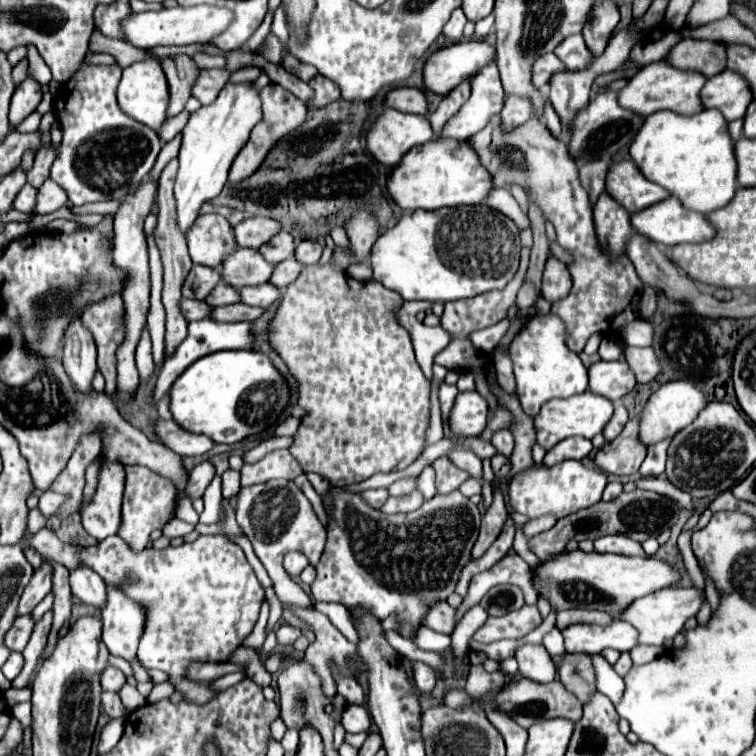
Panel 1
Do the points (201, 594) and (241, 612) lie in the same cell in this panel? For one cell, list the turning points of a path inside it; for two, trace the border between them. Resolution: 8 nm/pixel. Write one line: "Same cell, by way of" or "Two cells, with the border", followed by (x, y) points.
Same cell, by way of (219, 616)

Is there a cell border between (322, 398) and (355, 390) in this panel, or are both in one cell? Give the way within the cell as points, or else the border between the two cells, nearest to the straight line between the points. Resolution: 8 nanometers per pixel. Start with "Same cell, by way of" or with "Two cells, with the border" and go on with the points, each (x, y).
Same cell, by way of (341, 406)

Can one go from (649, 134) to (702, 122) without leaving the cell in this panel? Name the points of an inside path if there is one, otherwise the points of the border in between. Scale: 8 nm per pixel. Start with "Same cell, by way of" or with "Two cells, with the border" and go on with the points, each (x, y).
Same cell, by way of (666, 135), (692, 130)

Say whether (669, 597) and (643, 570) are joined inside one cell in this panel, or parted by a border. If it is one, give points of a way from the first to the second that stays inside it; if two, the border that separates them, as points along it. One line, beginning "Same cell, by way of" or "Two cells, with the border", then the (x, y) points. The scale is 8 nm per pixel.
Two cells, with the border (620, 617), (620, 614), (636, 600), (648, 594), (658, 592), (658, 590), (678, 585)

